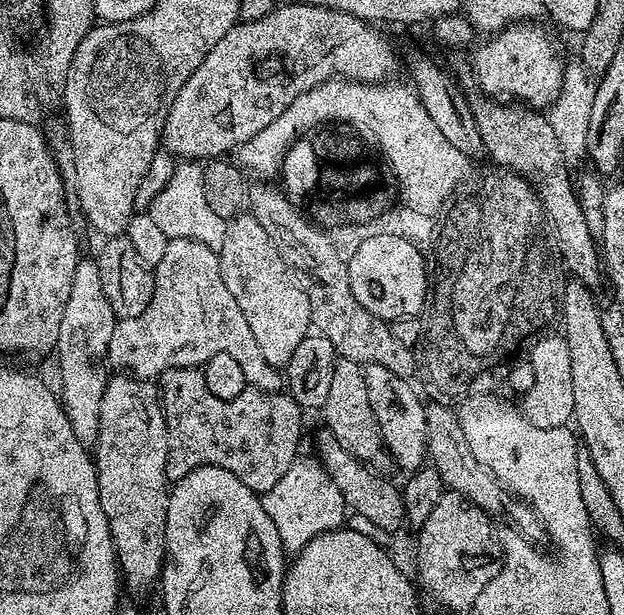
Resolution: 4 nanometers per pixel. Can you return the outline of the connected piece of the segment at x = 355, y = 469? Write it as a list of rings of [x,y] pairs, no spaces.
[[[320,429],[318,461],[323,463],[327,474],[341,488],[341,496],[345,500],[348,511],[360,514],[367,522],[380,526],[383,530],[395,530],[404,525],[403,496],[398,485],[387,479],[382,473],[376,472],[363,462],[358,462],[352,454],[345,452],[330,430]]]

